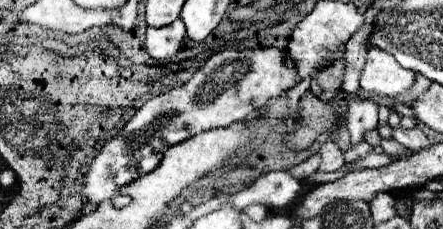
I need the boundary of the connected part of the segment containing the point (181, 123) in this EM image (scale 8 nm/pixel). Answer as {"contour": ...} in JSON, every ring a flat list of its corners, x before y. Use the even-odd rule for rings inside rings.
{"contour":[[264,47,264,49,256,49,256,51,220,51,220,53,212,55,186,85,150,99,146,105,142,105,138,109,138,113,124,125,124,129,114,139,104,143,104,147,92,161,90,171,86,175,86,187,82,191,84,203,96,207,98,203,102,203,106,199,114,199,116,207,124,207,128,203,128,197,118,195,118,187,122,187,122,185,146,175,146,171,154,169,170,145,182,143,182,141,190,139,192,135,202,133,204,129,228,127,234,121,246,119,258,107,262,107,270,97,278,97,282,91,294,87,298,83,298,73,294,69,286,67,288,59,290,59,288,53,280,53,274,47]]}

